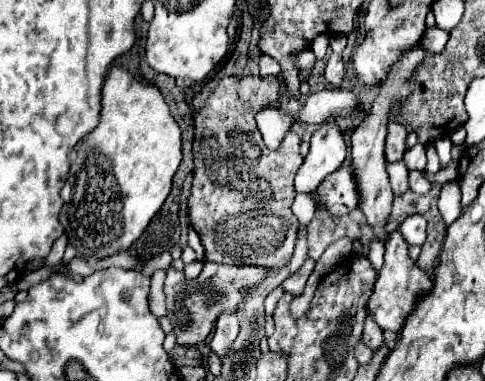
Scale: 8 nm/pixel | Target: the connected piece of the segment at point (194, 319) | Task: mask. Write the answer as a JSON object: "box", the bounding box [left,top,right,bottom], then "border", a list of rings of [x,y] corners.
{"box":[164,262,264,346],"border":[[[204,262],[204,270],[196,280],[186,280],[184,272],[174,270],[172,266],[166,268],[164,280],[164,294],[168,304],[168,318],[174,324],[174,334],[180,346],[196,346],[206,340],[212,332],[218,316],[230,308],[236,310],[242,302],[242,296],[250,284],[258,284],[264,278],[264,268],[258,266],[228,266],[228,264],[214,264]]]}

